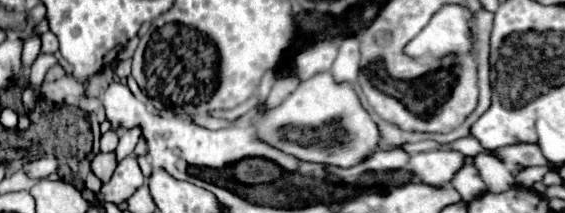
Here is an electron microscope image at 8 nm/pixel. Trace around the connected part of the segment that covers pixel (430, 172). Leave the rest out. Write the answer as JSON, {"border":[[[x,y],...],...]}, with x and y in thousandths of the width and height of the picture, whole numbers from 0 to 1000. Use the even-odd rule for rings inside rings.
{"border":[[[766,704],[731,723],[724,751],[727,808],[745,836],[749,864],[781,883],[809,817],[809,798],[823,770],[823,732],[805,704]]]}

